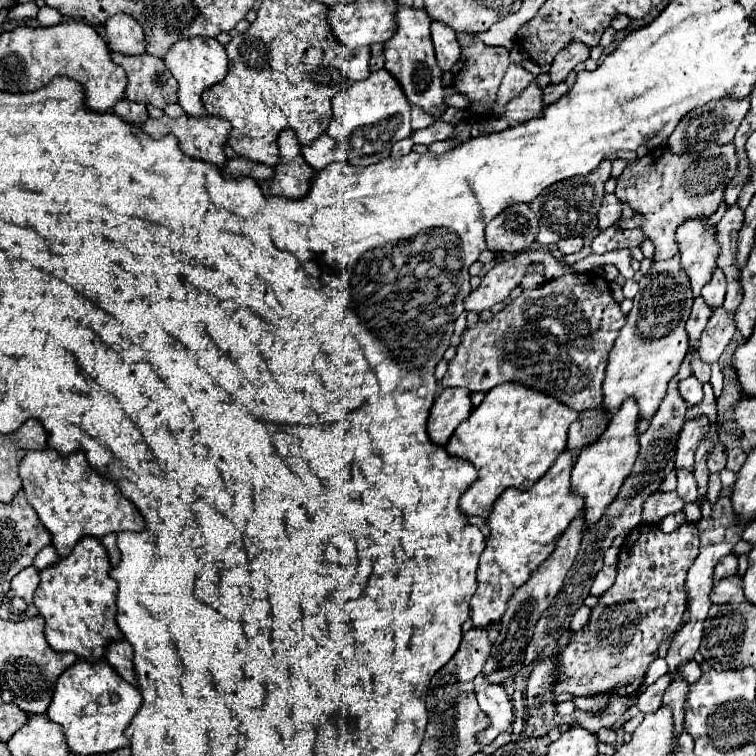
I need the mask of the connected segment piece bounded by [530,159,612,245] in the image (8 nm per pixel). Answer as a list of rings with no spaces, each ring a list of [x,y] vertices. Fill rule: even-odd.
[[[606,159],[594,173],[586,177],[574,177],[568,181],[554,183],[530,203],[530,209],[536,213],[540,223],[540,231],[536,237],[538,243],[554,245],[566,237],[586,237],[598,227],[596,215],[598,215],[598,205],[604,197],[604,183],[610,179],[610,167],[612,167],[612,161]]]

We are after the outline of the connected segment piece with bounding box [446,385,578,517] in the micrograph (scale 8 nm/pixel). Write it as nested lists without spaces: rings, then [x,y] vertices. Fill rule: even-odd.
[[[522,385],[490,389],[484,401],[458,425],[446,443],[448,455],[470,461],[478,471],[478,479],[458,501],[462,513],[488,517],[492,503],[506,487],[530,489],[566,449],[568,427],[576,419],[578,413],[570,407]]]

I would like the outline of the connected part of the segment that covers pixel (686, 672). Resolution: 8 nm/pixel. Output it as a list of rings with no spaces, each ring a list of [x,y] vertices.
[[[690,659],[690,661],[686,661],[686,665],[680,665],[680,673],[688,679],[688,683],[694,683],[702,675],[702,669],[694,659]]]

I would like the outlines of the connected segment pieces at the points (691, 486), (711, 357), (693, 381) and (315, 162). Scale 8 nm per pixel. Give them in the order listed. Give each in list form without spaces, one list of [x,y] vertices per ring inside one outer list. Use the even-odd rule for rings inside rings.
[[[678,473],[678,495],[684,499],[684,503],[692,503],[696,501],[698,493],[696,493],[696,481],[692,473]]]
[[[724,307],[714,309],[714,313],[700,337],[700,347],[698,347],[700,361],[704,361],[704,363],[718,361],[722,351],[728,347],[734,331],[736,331],[734,313],[726,311]]]
[[[690,375],[688,379],[684,379],[684,381],[680,381],[680,395],[684,397],[684,401],[688,403],[688,405],[696,405],[696,403],[700,403],[702,401],[702,397],[704,397],[704,393],[702,393],[702,383],[694,377],[694,375]]]
[[[326,133],[320,135],[312,145],[302,147],[302,155],[304,155],[306,163],[316,171],[324,169],[326,165],[330,165],[334,161],[346,161],[344,149],[338,149],[336,141],[332,137],[328,137]]]

